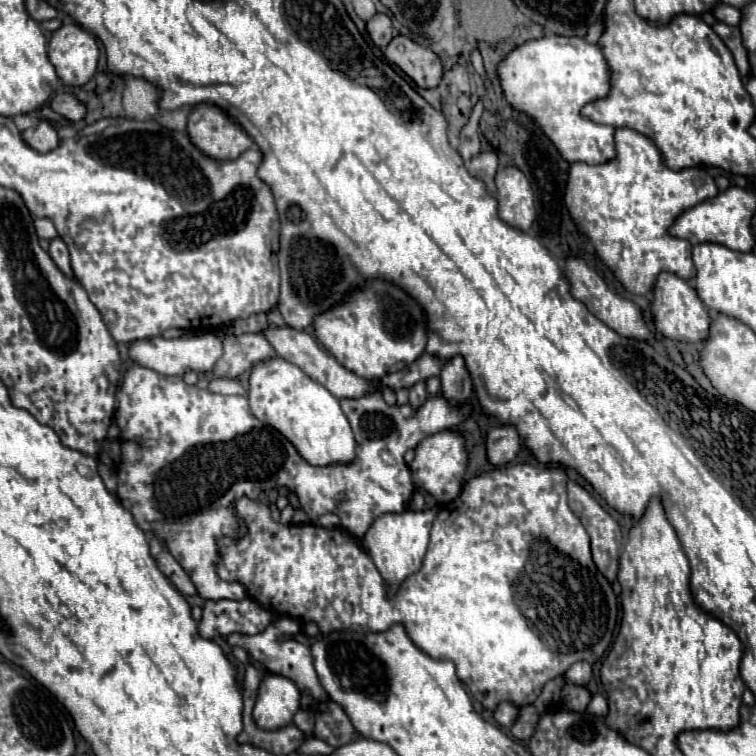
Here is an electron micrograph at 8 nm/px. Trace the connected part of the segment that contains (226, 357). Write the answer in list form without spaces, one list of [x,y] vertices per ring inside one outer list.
[[[265,334],[227,336],[227,340],[223,340],[223,350],[223,364],[219,364],[219,372],[215,372],[217,378],[237,378],[251,366],[277,358]]]

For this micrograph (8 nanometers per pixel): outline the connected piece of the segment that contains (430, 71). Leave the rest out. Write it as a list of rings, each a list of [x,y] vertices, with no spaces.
[[[395,36],[389,42],[385,56],[389,62],[399,66],[419,88],[435,88],[443,76],[443,66],[437,54],[405,36]]]

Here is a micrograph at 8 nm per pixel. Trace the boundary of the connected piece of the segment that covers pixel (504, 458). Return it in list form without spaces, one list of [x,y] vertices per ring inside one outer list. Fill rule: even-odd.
[[[493,426],[487,434],[487,460],[493,466],[511,462],[521,448],[519,434],[513,426]]]

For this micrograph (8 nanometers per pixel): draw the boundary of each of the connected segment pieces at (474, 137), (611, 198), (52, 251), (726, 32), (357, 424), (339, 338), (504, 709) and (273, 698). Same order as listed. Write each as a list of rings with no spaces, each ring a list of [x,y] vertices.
[[[479,102],[469,118],[469,122],[465,124],[465,128],[461,130],[461,136],[459,136],[459,148],[457,152],[461,154],[461,158],[465,162],[469,162],[473,156],[479,154],[479,132],[477,132],[477,122],[479,122],[479,116],[483,112],[483,104]]]
[[[631,128],[615,130],[615,150],[617,154],[609,162],[603,164],[573,162],[569,166],[569,176],[565,186],[565,206],[577,230],[589,236],[589,240],[593,240],[591,244],[595,246],[595,252],[601,258],[601,262],[615,274],[615,278],[623,284],[623,288],[633,294],[647,294],[653,288],[657,274],[663,270],[683,280],[693,278],[695,266],[691,262],[691,244],[687,240],[669,236],[667,228],[683,210],[717,194],[713,178],[701,168],[683,168],[683,170],[665,168],[655,144],[647,136]]]
[[[53,238],[49,242],[49,256],[53,258],[53,262],[57,264],[57,268],[67,274],[67,276],[73,276],[71,272],[71,264],[69,264],[69,250],[65,246],[65,242],[61,238]]]
[[[715,22],[711,28],[713,28],[713,32],[723,40],[723,44],[731,50],[739,74],[747,76],[747,74],[749,74],[747,50],[745,50],[743,44],[741,44],[741,32],[739,32],[739,28],[733,28],[733,26],[725,24],[725,22]]]
[[[131,364],[123,374],[123,384],[117,390],[115,398],[115,424],[121,430],[121,464],[117,470],[115,494],[121,500],[121,504],[133,514],[137,526],[143,532],[155,532],[155,536],[163,542],[169,554],[191,576],[199,596],[207,600],[243,600],[247,596],[243,584],[225,582],[217,576],[221,540],[239,538],[241,518],[235,510],[235,502],[239,498],[245,496],[257,500],[263,492],[285,486],[287,490],[293,490],[297,494],[299,504],[309,518],[331,512],[339,516],[341,526],[349,534],[363,538],[379,516],[403,514],[409,508],[415,488],[403,454],[409,448],[415,448],[423,438],[431,436],[433,432],[441,432],[449,426],[459,424],[469,414],[467,408],[455,412],[455,408],[451,408],[447,400],[443,400],[443,396],[427,398],[427,402],[419,410],[411,408],[409,404],[387,406],[379,392],[375,392],[375,396],[363,396],[363,400],[341,400],[341,408],[349,418],[357,440],[357,456],[349,466],[335,464],[327,468],[317,468],[309,466],[281,432],[259,422],[251,414],[245,396],[215,394],[211,390],[187,386],[179,376],[163,376],[141,364]]]
[[[369,280],[363,290],[349,296],[347,304],[325,312],[313,326],[317,340],[339,364],[367,380],[403,370],[425,352],[427,344],[425,318],[419,304],[415,304],[407,292],[385,280]]]
[[[503,702],[503,704],[499,704],[497,706],[497,710],[493,712],[493,716],[495,716],[495,720],[499,722],[499,724],[503,724],[503,726],[511,726],[513,724],[513,720],[515,720],[515,716],[517,716],[517,708],[513,706],[513,704],[507,704],[507,702]]]
[[[265,674],[253,710],[255,722],[259,728],[283,728],[283,724],[291,724],[299,698],[301,694],[293,680],[281,674]]]

